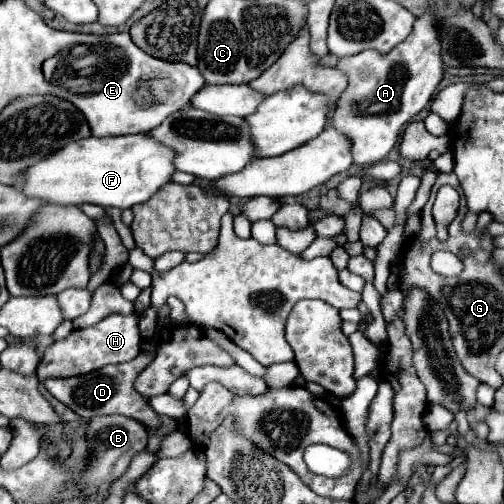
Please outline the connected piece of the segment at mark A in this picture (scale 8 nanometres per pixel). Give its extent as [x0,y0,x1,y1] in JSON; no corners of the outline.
[333,14,443,166]

